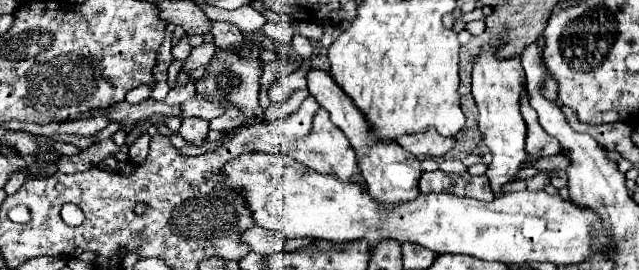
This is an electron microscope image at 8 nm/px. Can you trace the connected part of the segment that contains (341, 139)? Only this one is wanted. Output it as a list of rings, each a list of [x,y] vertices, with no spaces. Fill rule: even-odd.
[[[322,107],[314,113],[314,123],[312,123],[310,133],[304,139],[294,141],[292,145],[288,145],[286,153],[292,155],[296,161],[304,163],[306,167],[310,167],[310,169],[314,169],[318,173],[334,175],[340,181],[350,181],[354,175],[360,173],[360,167],[356,163],[356,155],[354,155],[354,149],[352,149],[348,137],[344,137],[340,127],[336,127],[330,121],[330,113],[326,109],[322,109]]]

